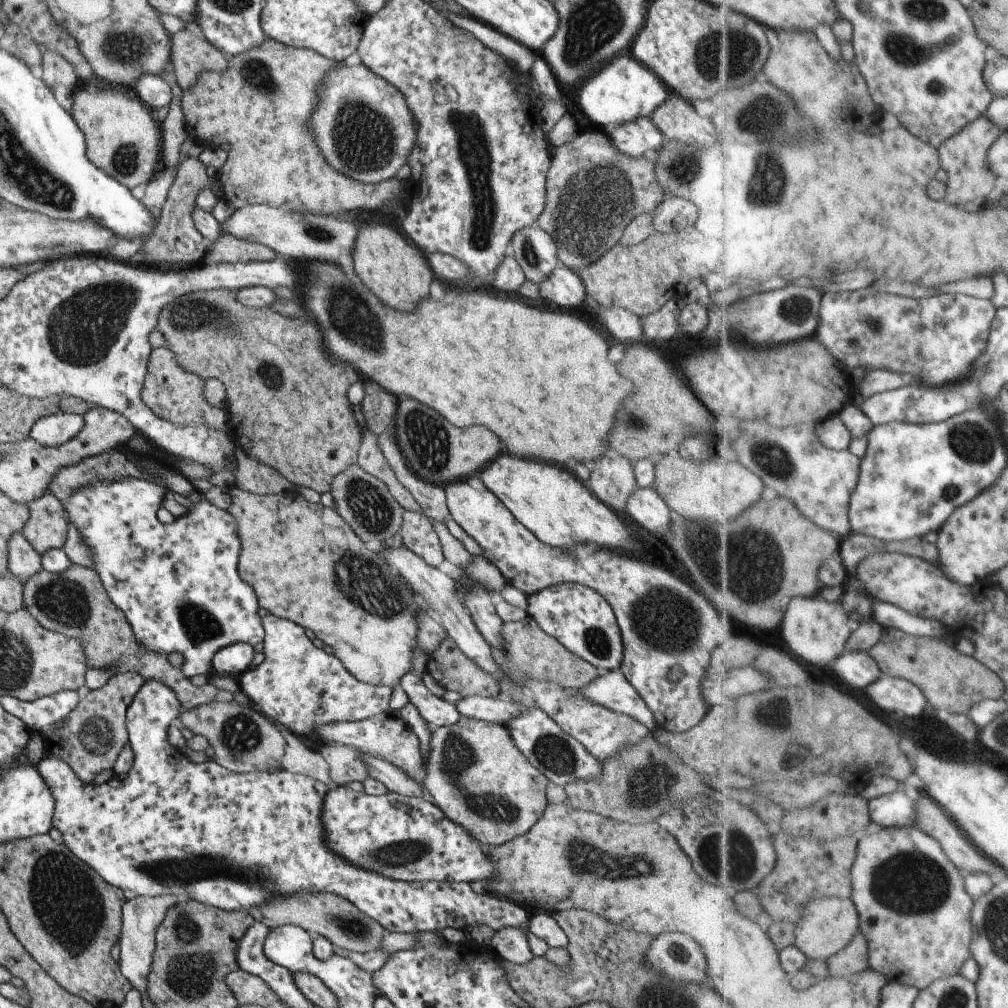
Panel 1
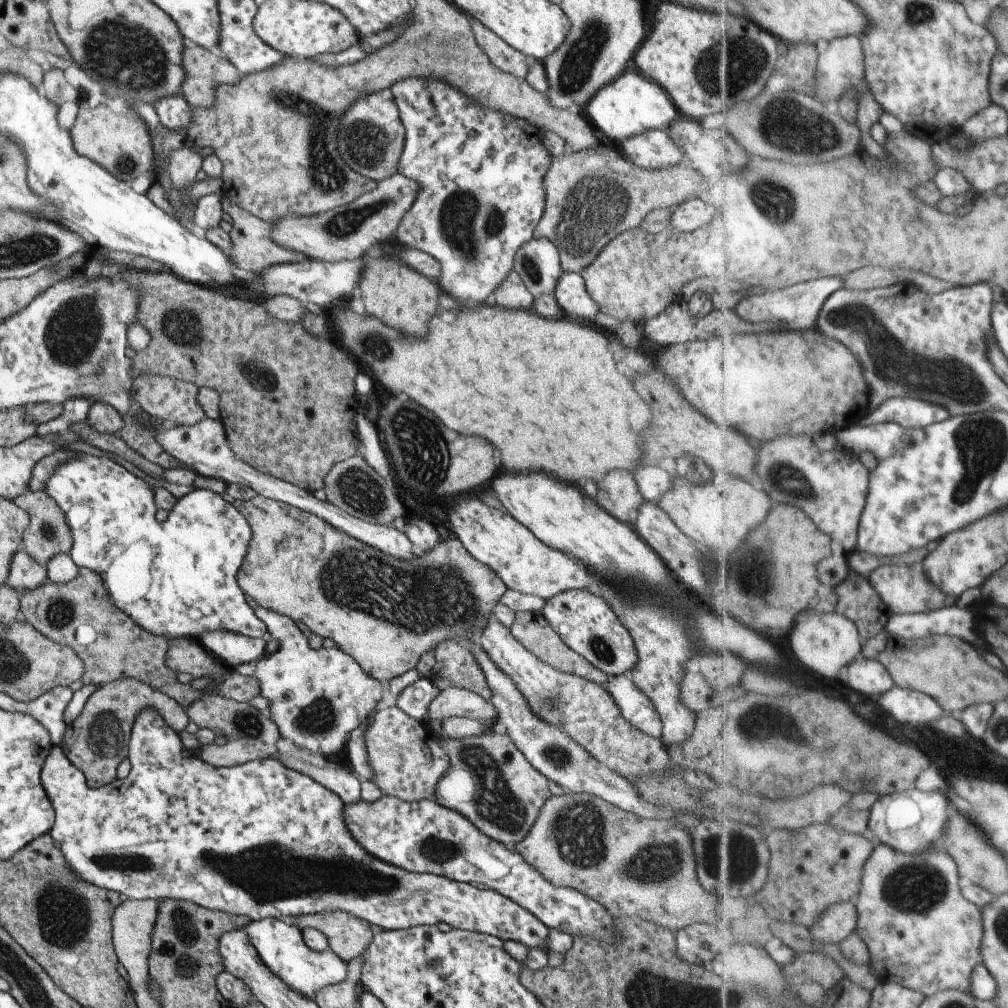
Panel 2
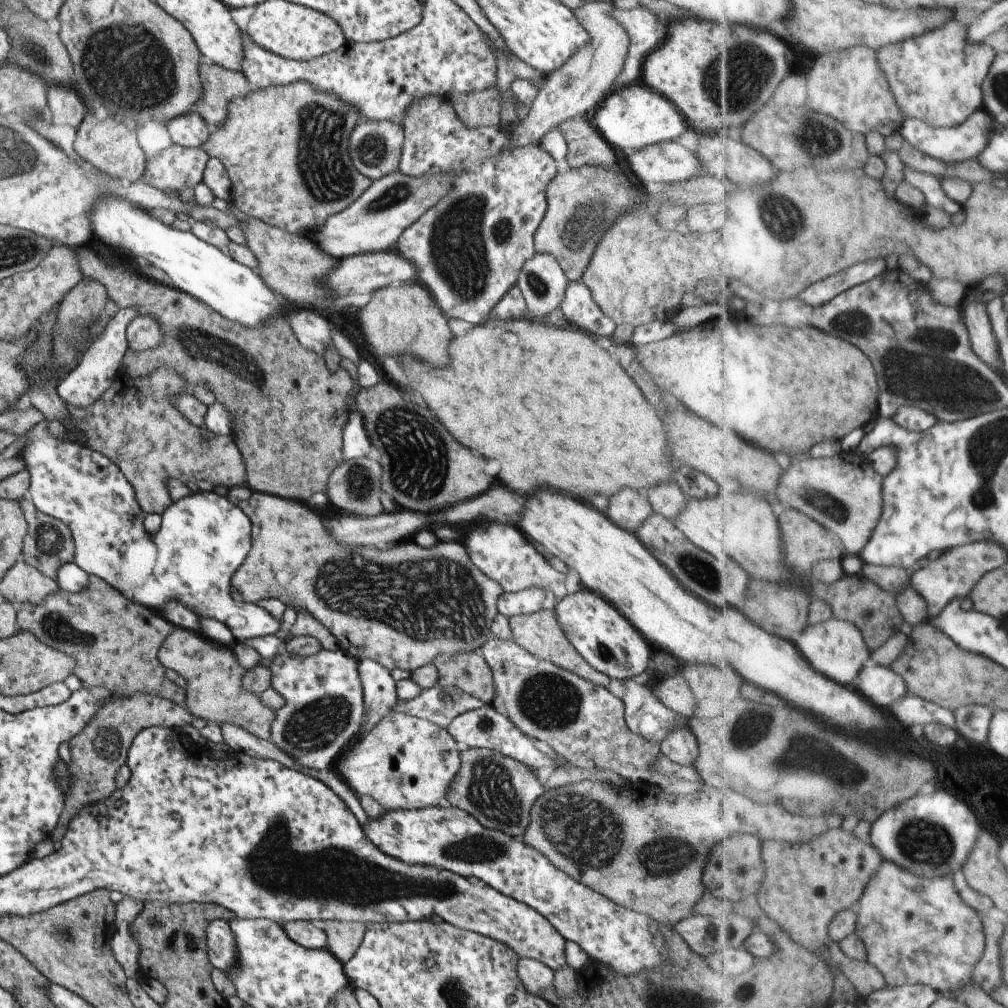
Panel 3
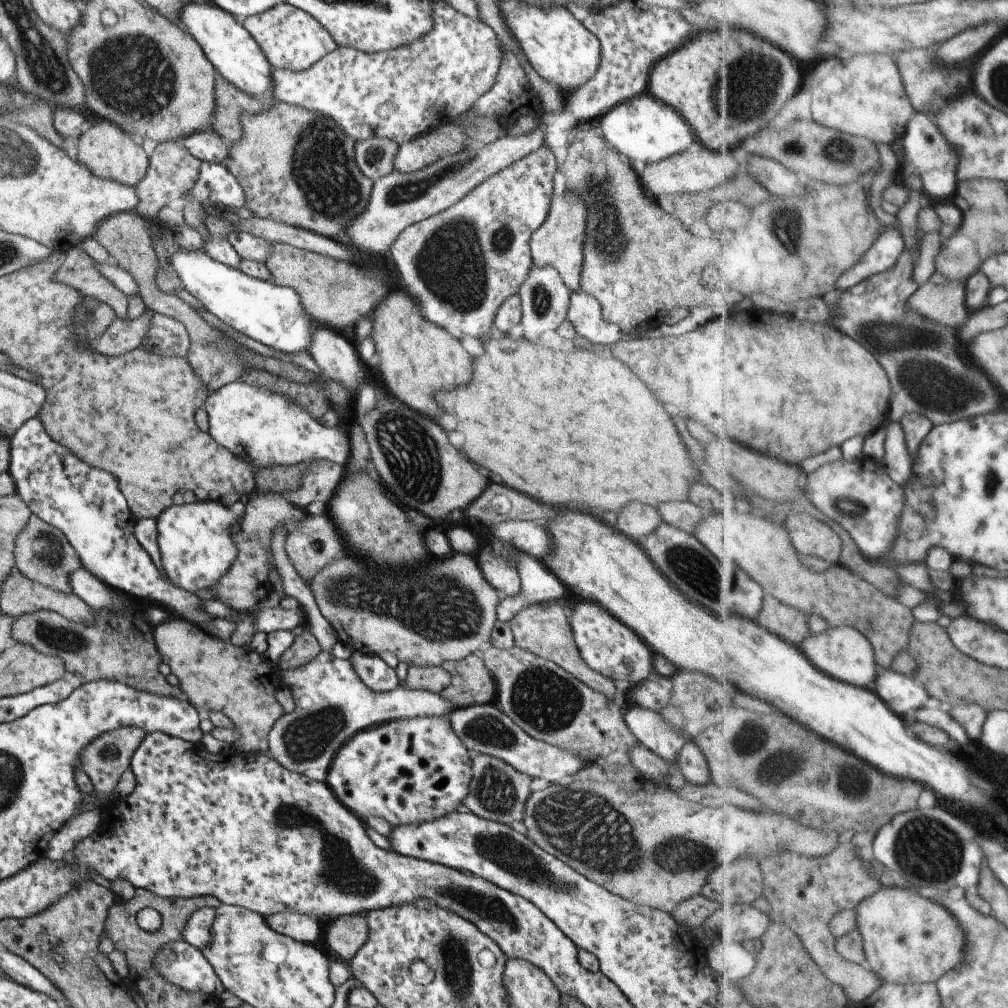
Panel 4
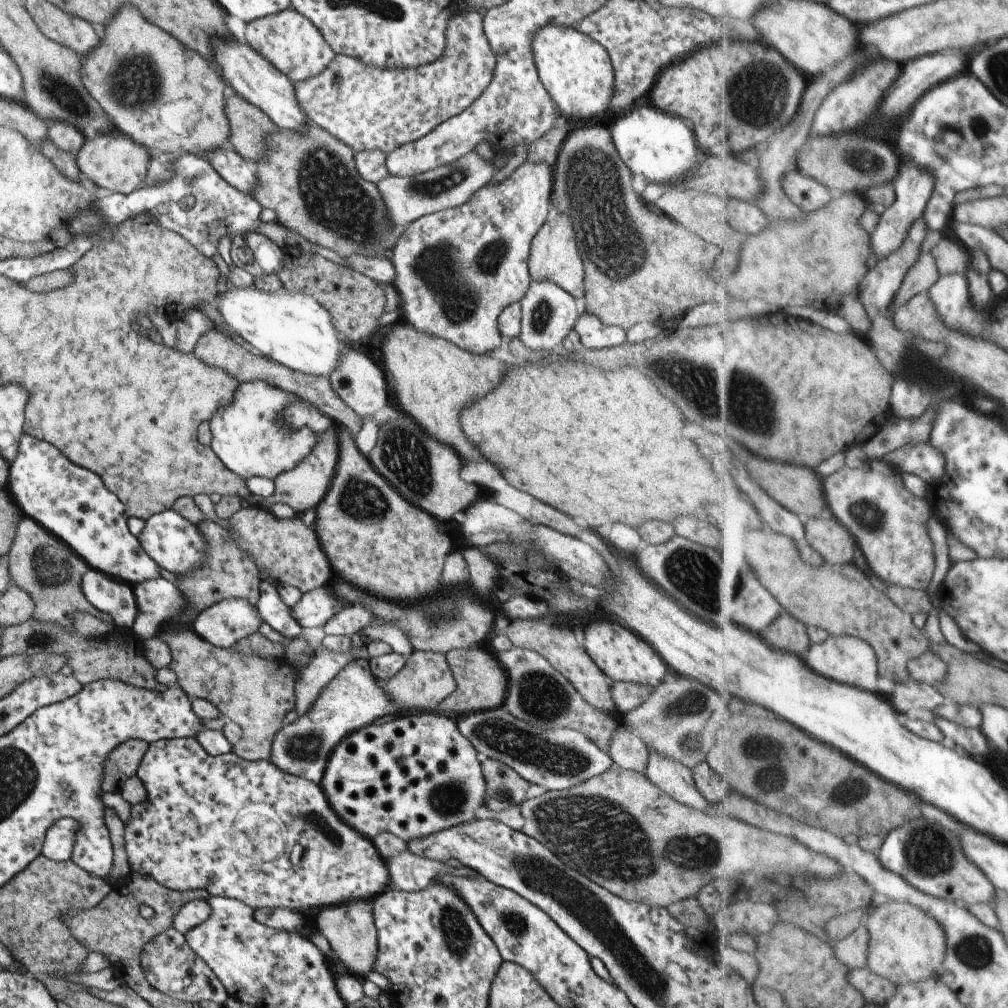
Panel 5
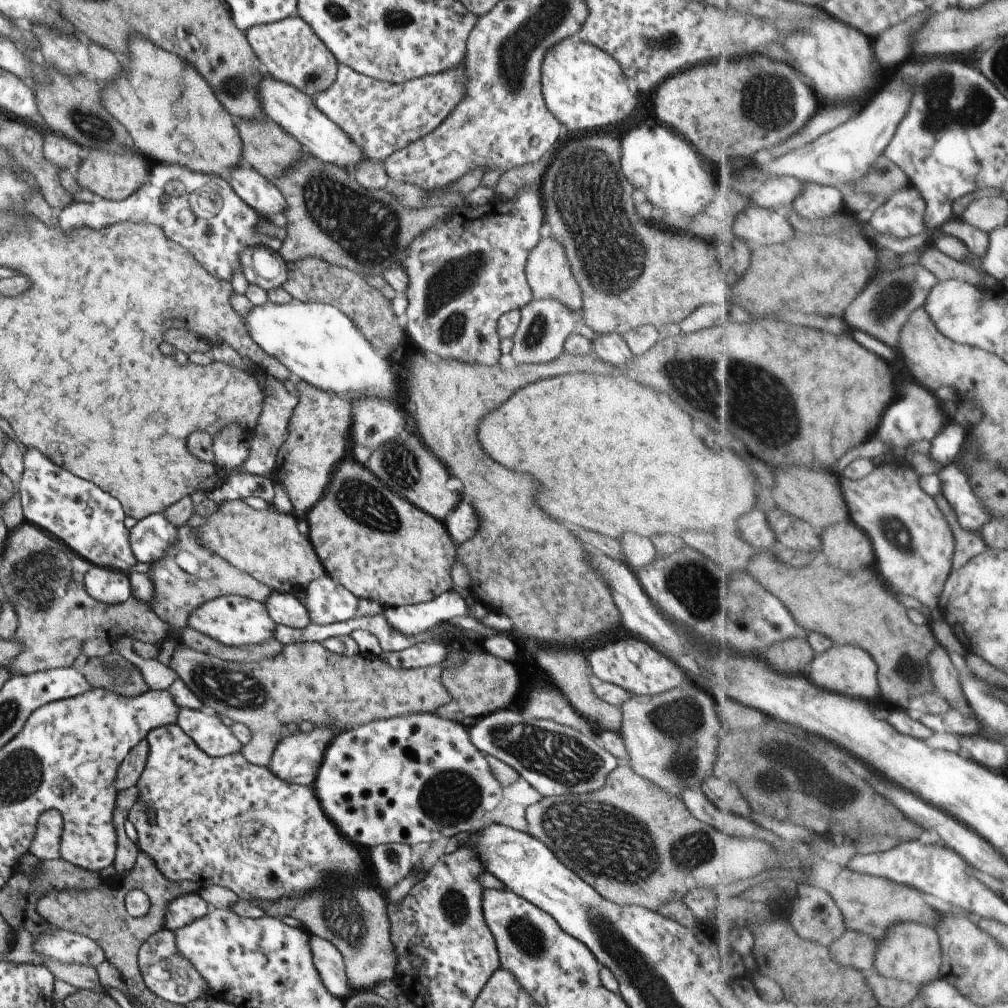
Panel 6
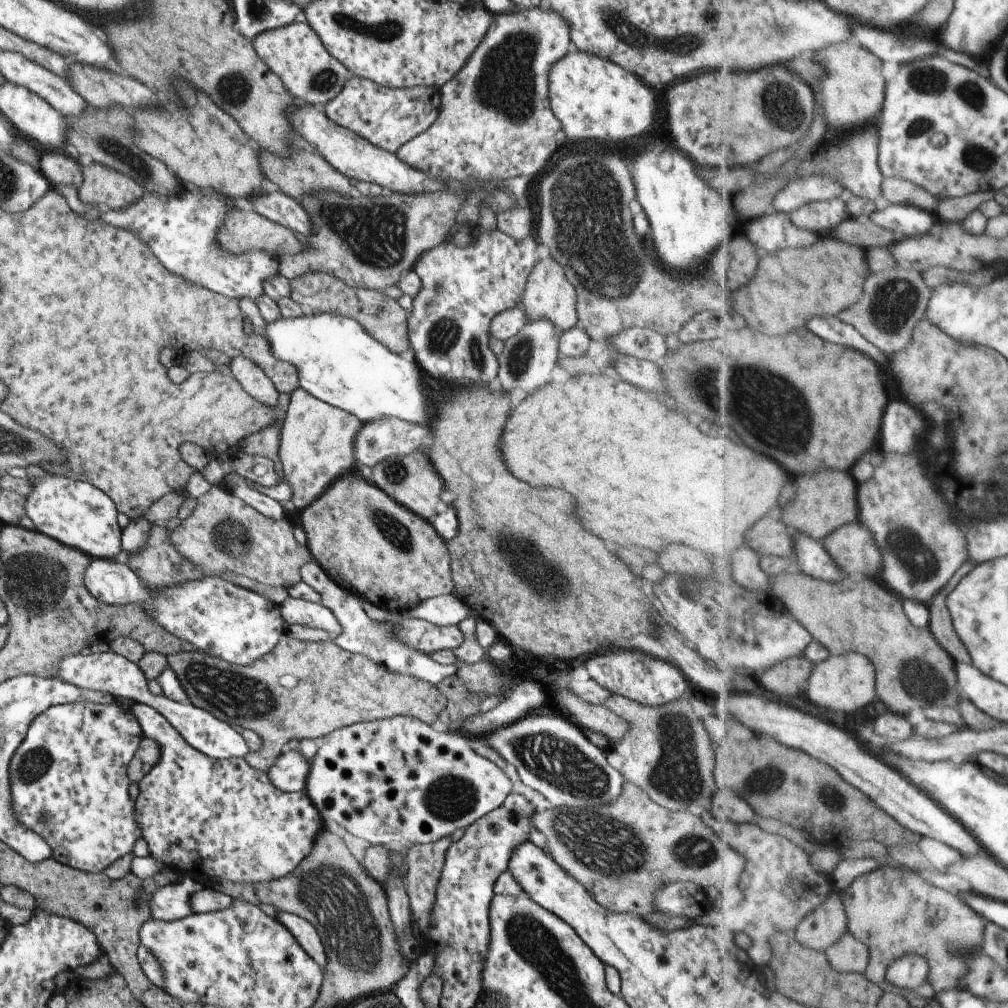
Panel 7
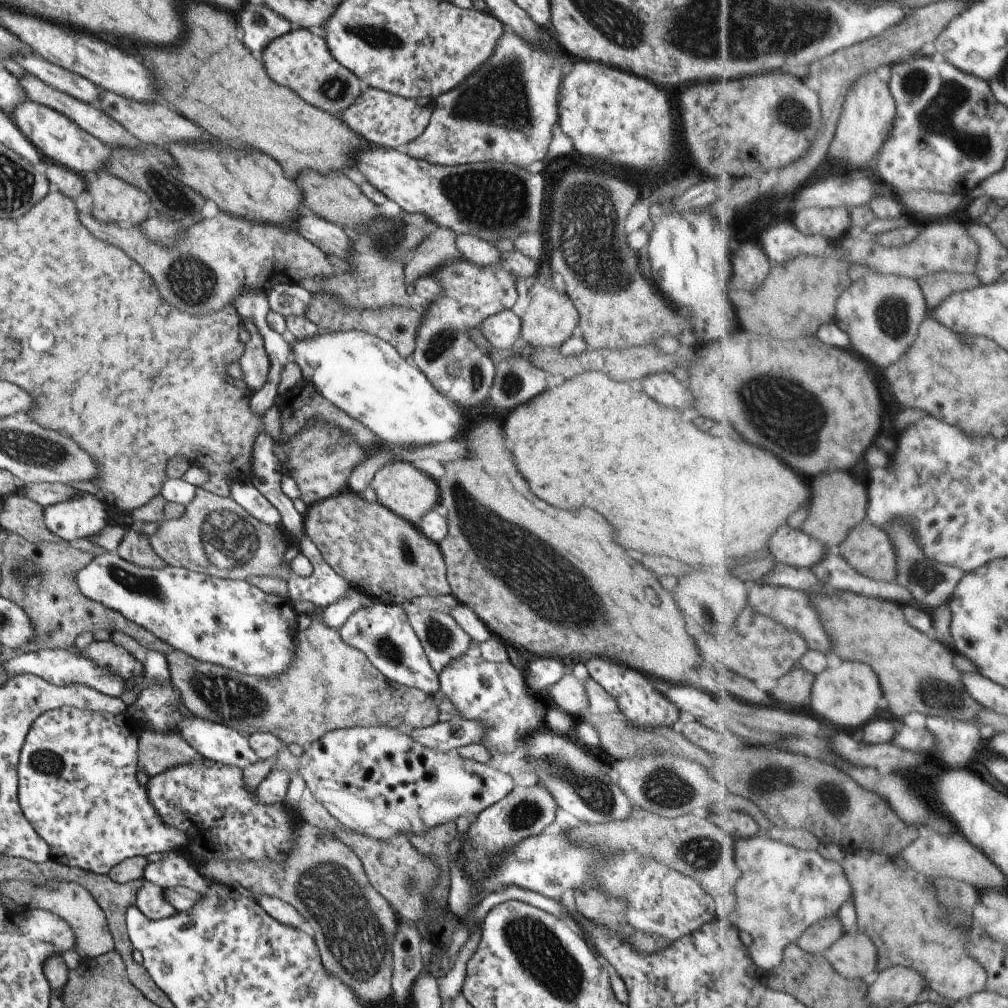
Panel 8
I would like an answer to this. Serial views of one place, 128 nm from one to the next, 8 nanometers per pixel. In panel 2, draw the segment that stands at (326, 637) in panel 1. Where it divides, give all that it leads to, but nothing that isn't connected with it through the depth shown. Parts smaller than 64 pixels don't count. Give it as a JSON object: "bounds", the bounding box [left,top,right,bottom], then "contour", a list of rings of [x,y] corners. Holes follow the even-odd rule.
{"bounds":[231,495,506,682],"contour":[[[255,495],[247,501],[235,499],[231,506],[245,518],[251,530],[251,542],[236,574],[239,588],[259,606],[283,614],[293,622],[300,621],[322,639],[333,640],[337,650],[347,654],[363,670],[363,674],[377,682],[389,682],[415,669],[419,656],[425,650],[433,650],[441,641],[460,638],[463,642],[473,642],[474,637],[485,628],[489,616],[492,616],[492,606],[506,589],[501,578],[477,562],[457,538],[451,537],[447,542],[437,543],[433,550],[418,553],[417,558],[399,560],[355,540],[319,516],[271,498]]]}

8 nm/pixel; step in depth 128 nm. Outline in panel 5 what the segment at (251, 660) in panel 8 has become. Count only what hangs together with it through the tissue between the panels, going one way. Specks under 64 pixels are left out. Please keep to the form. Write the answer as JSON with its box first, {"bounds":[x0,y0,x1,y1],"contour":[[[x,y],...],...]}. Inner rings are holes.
{"bounds":[79,568,261,649],"contour":[[[88,568],[80,578],[79,588],[85,600],[99,612],[109,614],[113,625],[130,627],[136,620],[134,592],[125,582],[113,580],[98,570]],[[228,598],[199,612],[192,627],[213,647],[228,649],[236,646],[242,638],[257,633],[261,623],[252,604]]]}

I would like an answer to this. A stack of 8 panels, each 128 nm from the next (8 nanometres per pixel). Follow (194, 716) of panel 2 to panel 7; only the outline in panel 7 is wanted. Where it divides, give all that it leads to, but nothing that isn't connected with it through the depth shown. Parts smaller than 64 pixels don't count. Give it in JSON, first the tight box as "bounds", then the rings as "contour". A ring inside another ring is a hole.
{"bounds":[166,634,446,773],"contour":[[[283,634],[269,653],[263,654],[249,666],[231,664],[201,651],[181,650],[166,655],[166,660],[193,706],[206,710],[231,726],[239,726],[239,730],[252,730],[261,738],[259,750],[248,750],[243,758],[251,768],[265,773],[282,752],[281,746],[289,740],[318,740],[324,734],[347,725],[395,716],[411,716],[423,724],[437,725],[438,714],[446,703],[445,696],[439,692],[436,685],[419,678],[411,678],[407,674],[389,672],[385,666],[371,662],[367,656],[342,651],[329,640],[301,642]]]}

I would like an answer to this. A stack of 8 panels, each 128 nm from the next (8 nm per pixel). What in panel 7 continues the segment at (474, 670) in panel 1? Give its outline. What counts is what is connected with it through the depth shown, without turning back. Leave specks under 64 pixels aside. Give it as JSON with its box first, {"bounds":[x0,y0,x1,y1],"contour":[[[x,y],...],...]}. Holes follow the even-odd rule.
{"bounds":[436,676,485,731],"contour":[[[457,676],[445,677],[436,684],[439,692],[445,696],[445,706],[438,714],[437,725],[454,731],[459,722],[479,714],[479,704],[485,696],[477,698],[463,686]]]}

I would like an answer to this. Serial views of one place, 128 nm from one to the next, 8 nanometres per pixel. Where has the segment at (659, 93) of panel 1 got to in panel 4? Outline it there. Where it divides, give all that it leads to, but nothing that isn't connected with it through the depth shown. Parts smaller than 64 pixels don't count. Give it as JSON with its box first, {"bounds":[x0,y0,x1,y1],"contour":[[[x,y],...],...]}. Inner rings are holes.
{"bounds":[596,92,696,168],"contour":[[[647,92],[619,102],[607,110],[596,120],[597,122],[603,138],[619,154],[627,157],[636,168],[651,162],[659,162],[661,158],[696,146],[695,136],[685,119],[673,108],[651,97]]]}

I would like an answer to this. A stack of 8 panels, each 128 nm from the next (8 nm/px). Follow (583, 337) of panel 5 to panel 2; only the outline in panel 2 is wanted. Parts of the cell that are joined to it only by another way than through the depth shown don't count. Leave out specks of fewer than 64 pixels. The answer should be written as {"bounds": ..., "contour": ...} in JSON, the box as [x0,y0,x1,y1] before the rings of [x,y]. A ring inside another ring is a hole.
{"bounds":[552,272,597,323],"contour":[[[563,272],[557,280],[557,286],[552,295],[563,312],[569,319],[579,320],[582,323],[592,321],[597,312],[597,304],[587,294],[583,279],[579,273]]]}

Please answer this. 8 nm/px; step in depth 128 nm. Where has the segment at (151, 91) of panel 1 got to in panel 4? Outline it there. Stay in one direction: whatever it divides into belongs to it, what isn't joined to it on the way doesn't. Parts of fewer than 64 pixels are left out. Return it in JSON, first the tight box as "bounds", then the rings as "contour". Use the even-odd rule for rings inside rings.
{"bounds":[181,127,228,165],"contour":[[[209,127],[181,138],[181,142],[187,152],[200,161],[223,165],[223,160],[227,158],[228,144]]]}

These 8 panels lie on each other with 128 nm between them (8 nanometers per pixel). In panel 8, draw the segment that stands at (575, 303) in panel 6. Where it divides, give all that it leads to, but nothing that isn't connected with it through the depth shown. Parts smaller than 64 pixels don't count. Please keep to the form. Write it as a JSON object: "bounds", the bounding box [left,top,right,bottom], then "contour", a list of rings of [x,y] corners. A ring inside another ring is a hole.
{"bounds":[520,278,578,349],"contour":[[[534,278],[527,287],[529,302],[520,317],[520,341],[527,342],[534,348],[553,346],[561,349],[563,342],[572,335],[571,330],[577,325],[578,314],[575,307],[567,294],[558,293],[553,286],[543,283],[543,280],[539,282]]]}

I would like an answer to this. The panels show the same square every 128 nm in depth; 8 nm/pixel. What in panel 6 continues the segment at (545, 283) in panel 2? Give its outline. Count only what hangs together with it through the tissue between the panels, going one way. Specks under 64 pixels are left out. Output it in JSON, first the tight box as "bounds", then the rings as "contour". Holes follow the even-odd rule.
{"bounds":[509,298,582,364],"contour":[[[532,298],[525,306],[521,307],[521,321],[515,329],[512,336],[511,351],[509,356],[514,364],[532,363],[540,364],[543,362],[551,362],[562,353],[562,346],[565,338],[569,334],[575,333],[575,328],[579,327],[577,320],[582,314],[571,312],[569,308],[565,308],[561,302],[553,300],[553,298]]]}

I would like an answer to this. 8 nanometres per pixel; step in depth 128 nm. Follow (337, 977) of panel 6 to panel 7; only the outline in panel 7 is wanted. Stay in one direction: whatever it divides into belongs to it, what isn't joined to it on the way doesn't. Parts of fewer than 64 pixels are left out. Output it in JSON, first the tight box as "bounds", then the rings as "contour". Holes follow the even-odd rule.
{"bounds":[275,911,325,970],"contour":[[[277,911],[275,918],[291,932],[305,954],[310,956],[313,962],[323,970],[325,968],[325,950],[323,950],[323,944],[321,944],[317,931],[311,924],[293,914],[287,914],[287,912]]]}

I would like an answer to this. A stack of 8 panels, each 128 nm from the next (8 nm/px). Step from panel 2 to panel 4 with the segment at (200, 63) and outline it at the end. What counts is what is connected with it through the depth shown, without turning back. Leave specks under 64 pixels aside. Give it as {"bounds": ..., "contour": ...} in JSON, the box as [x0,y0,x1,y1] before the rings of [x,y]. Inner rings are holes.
{"bounds":[211,73,264,145],"contour":[[[218,73],[215,76],[215,108],[211,116],[211,130],[219,135],[228,145],[241,138],[239,116],[257,114],[264,110],[262,102],[243,94],[239,88],[229,84]]]}

